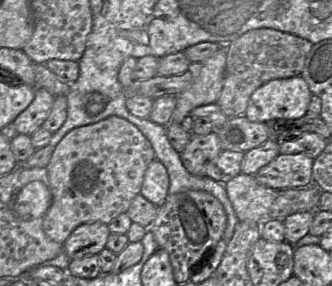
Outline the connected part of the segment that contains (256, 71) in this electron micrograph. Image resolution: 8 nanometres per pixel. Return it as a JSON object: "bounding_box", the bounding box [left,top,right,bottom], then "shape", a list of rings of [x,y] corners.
{"bounding_box":[217,28,313,117],"shape":[[[273,28],[250,30],[232,41],[227,48],[224,82],[217,103],[228,117],[243,116],[252,93],[273,79],[300,76],[313,44],[307,39]]]}

